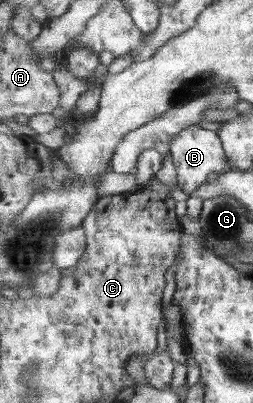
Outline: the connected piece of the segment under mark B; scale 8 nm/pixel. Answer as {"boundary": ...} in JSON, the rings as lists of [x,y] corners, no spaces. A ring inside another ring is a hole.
{"boundary":[[[193,125],[185,128],[185,131],[181,131],[172,141],[170,154],[173,159],[177,186],[188,195],[207,183],[211,175],[221,176],[234,170],[228,162],[224,143],[219,134],[209,131],[209,129],[203,129],[199,125]]]}

